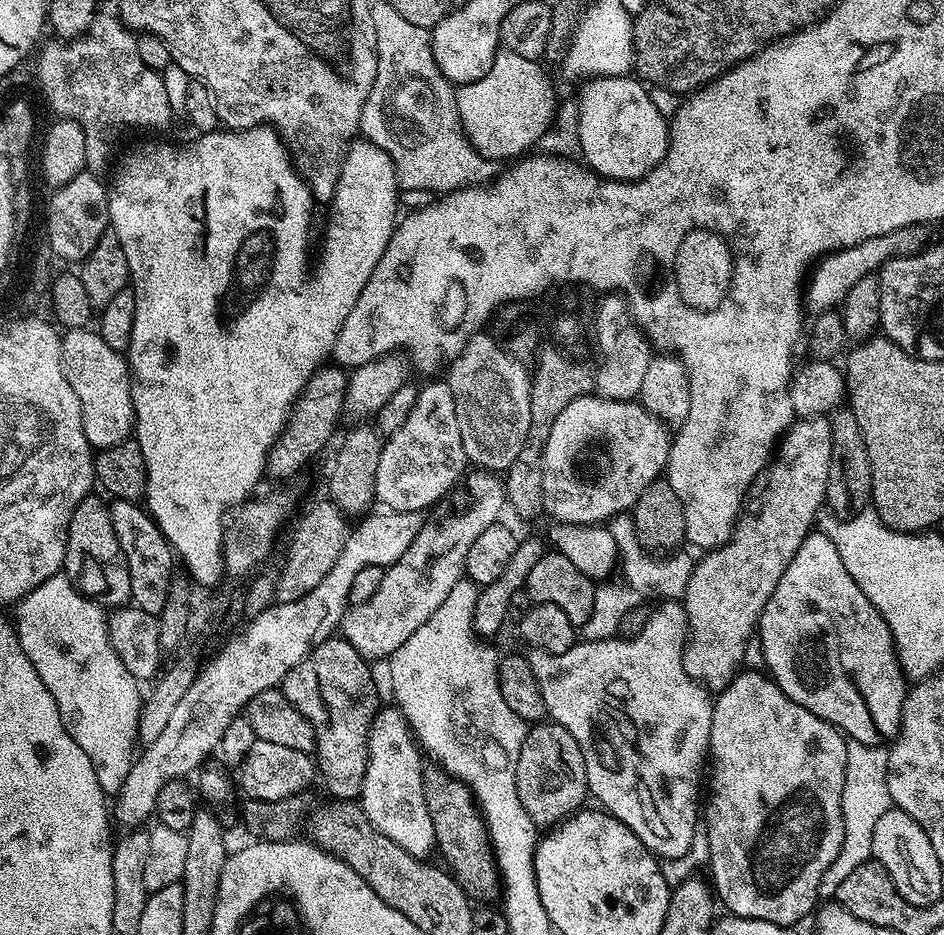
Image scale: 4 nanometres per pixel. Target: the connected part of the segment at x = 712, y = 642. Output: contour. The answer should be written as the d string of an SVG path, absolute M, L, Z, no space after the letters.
M809 416L789 424L767 468L752 485L732 537L720 548L705 551L701 555L704 557L693 563L682 597L688 619L684 669L709 693L719 694L741 671L748 639L753 639L766 602L798 546L813 531L812 523L825 507L831 449L832 422L828 416Z

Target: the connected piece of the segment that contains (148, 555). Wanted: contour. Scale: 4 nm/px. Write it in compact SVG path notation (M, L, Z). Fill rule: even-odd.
M113 499L108 509L110 522L114 522L114 534L118 534L118 546L122 546L122 554L130 570L131 603L135 607L146 610L151 616L159 617L168 601L168 591L172 589L174 579L172 547L168 545L168 539L164 537L162 530L139 503Z

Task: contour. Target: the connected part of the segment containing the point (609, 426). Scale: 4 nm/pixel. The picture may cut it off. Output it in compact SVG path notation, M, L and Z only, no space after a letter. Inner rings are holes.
M595 394L579 396L558 418L554 418L554 426L550 426L550 438L546 438L544 451L544 473L542 474L542 490L544 491L544 512L552 515L553 521L561 524L600 524L611 521L612 517L627 513L638 502L642 490L650 486L650 482L661 479L668 467L668 451L672 449L669 425L651 416L636 400L607 400Z

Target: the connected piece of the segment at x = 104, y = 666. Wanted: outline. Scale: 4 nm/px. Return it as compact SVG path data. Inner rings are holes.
M67 574L46 578L42 586L30 590L30 594L16 601L14 611L18 642L22 642L26 658L30 658L34 670L38 670L42 686L54 694L54 702L58 702L58 714L62 714L62 726L66 726L70 738L74 738L74 742L86 750L86 758L90 758L94 774L98 774L98 786L102 786L105 797L116 797L122 790L122 782L126 782L126 774L130 774L134 753L138 748L136 730L140 721L142 691L134 674L126 670L122 658L110 642L108 612L89 596L81 594Z

